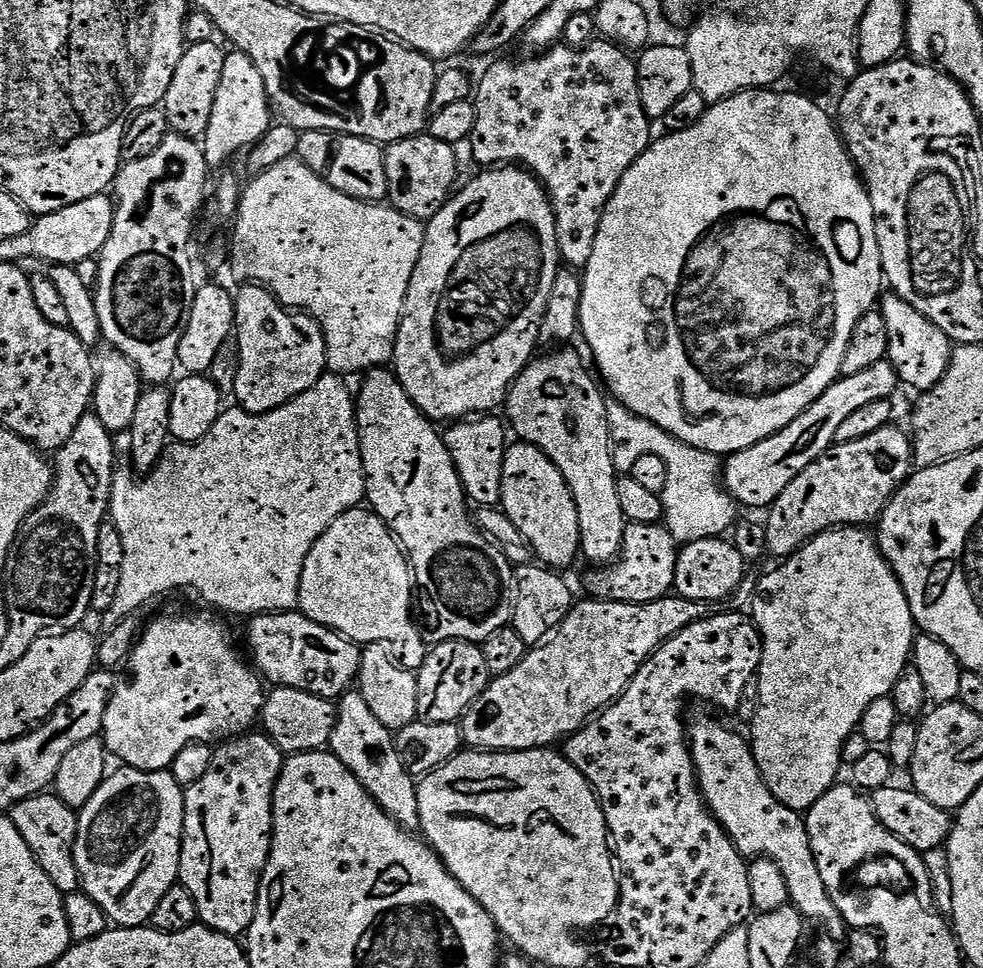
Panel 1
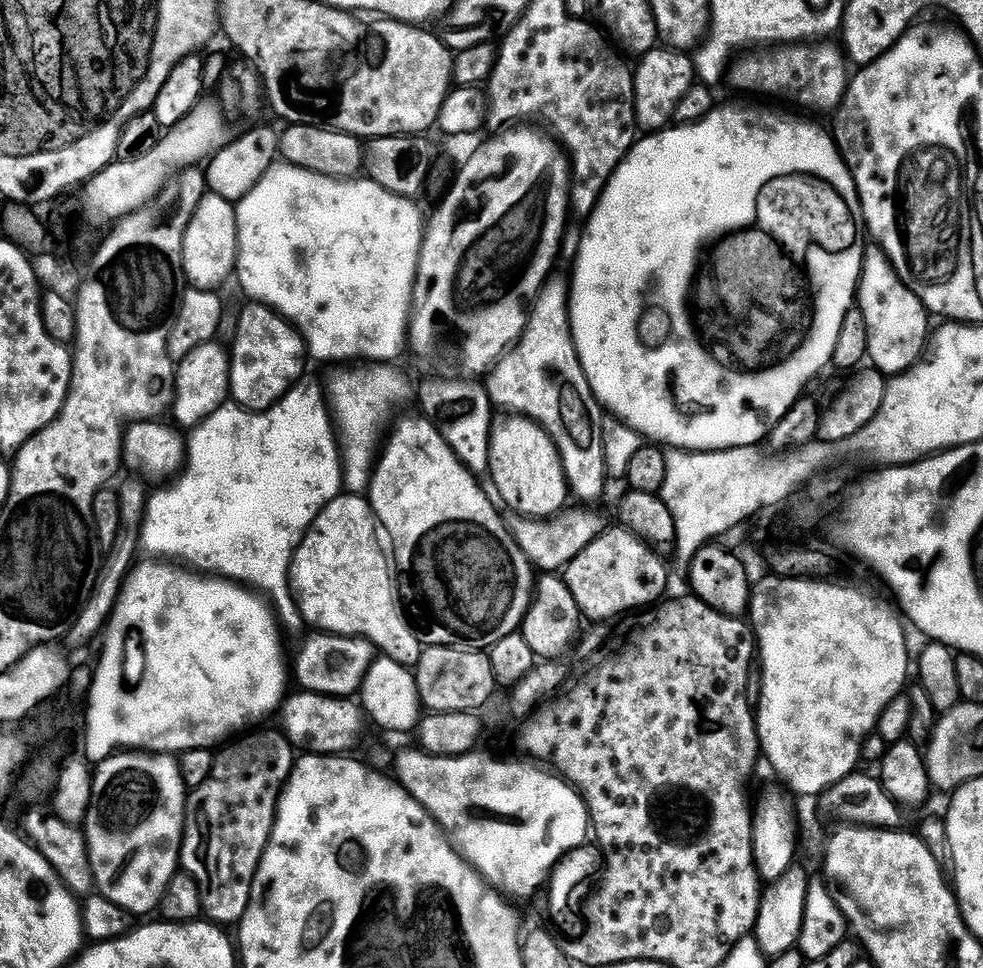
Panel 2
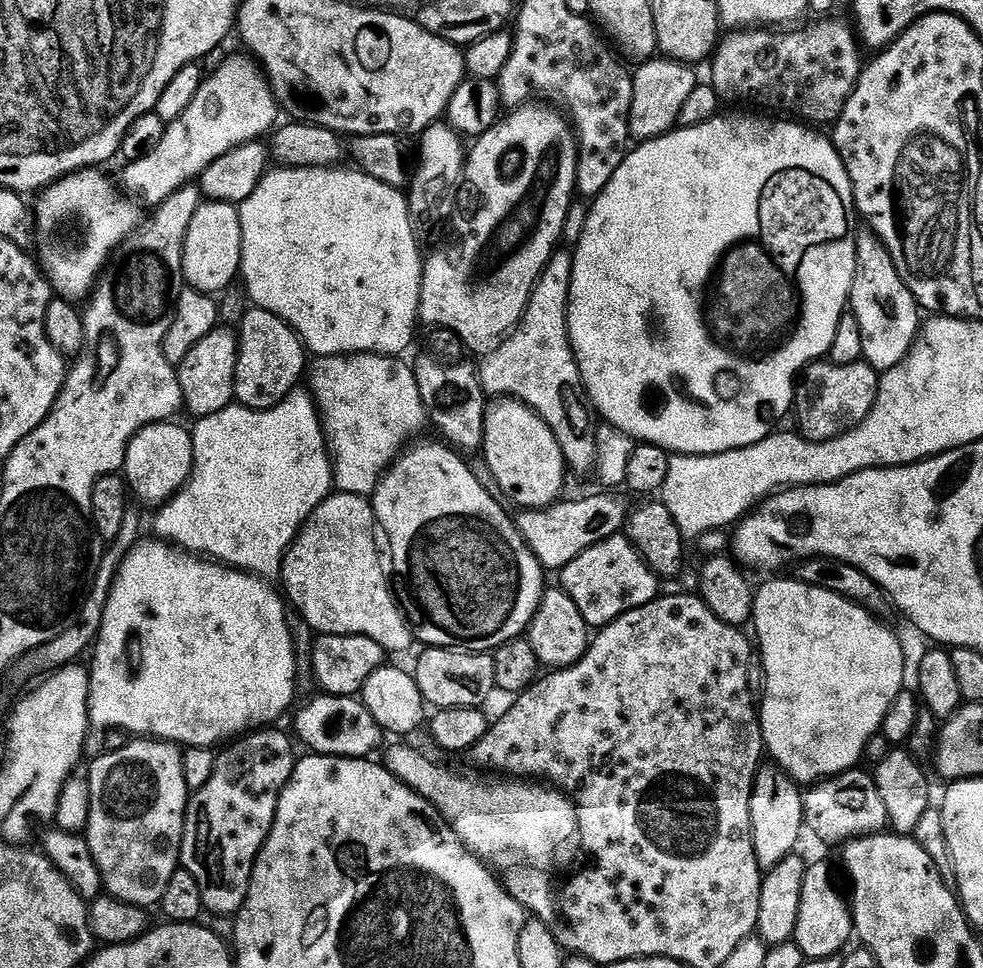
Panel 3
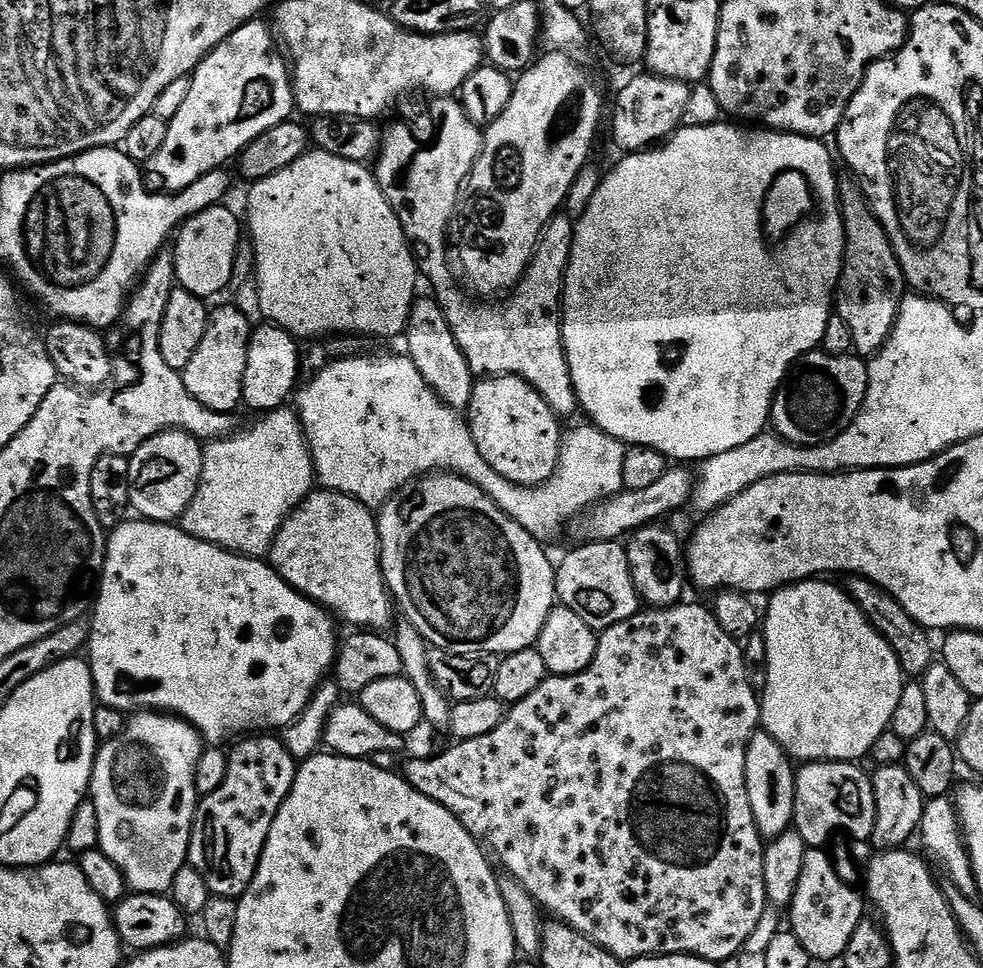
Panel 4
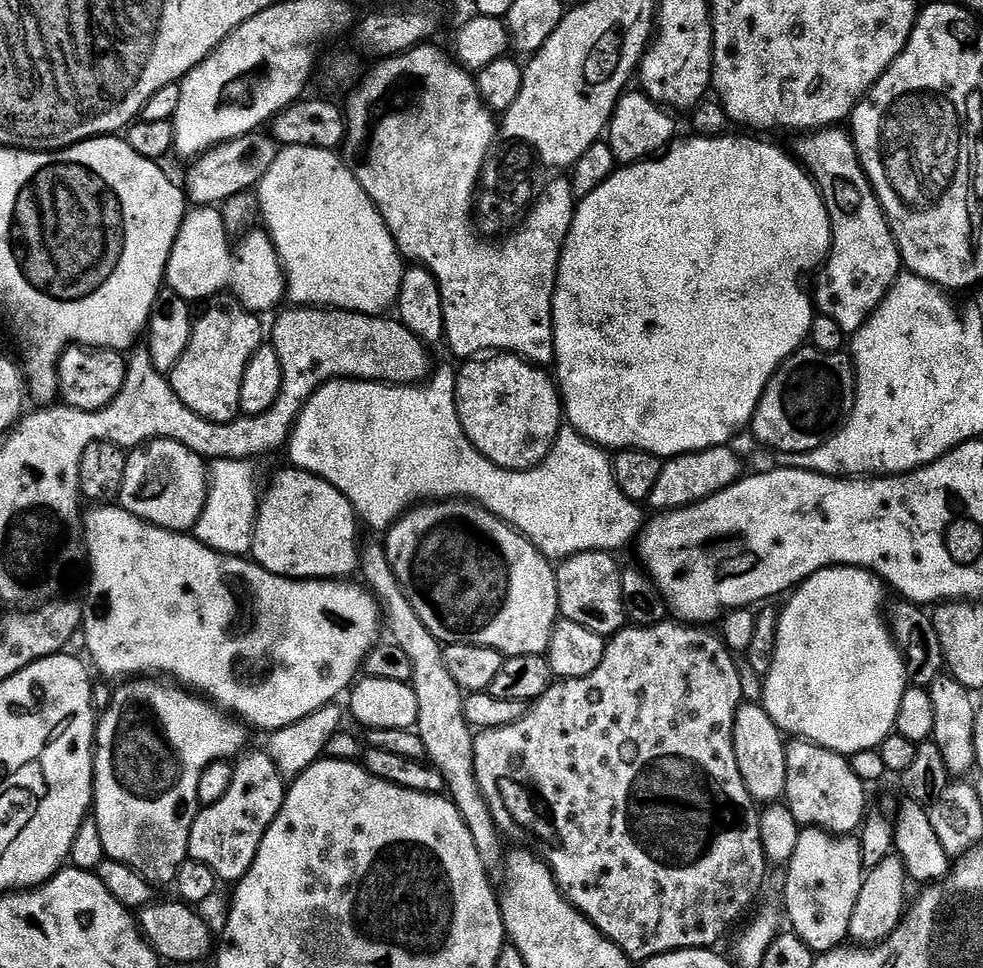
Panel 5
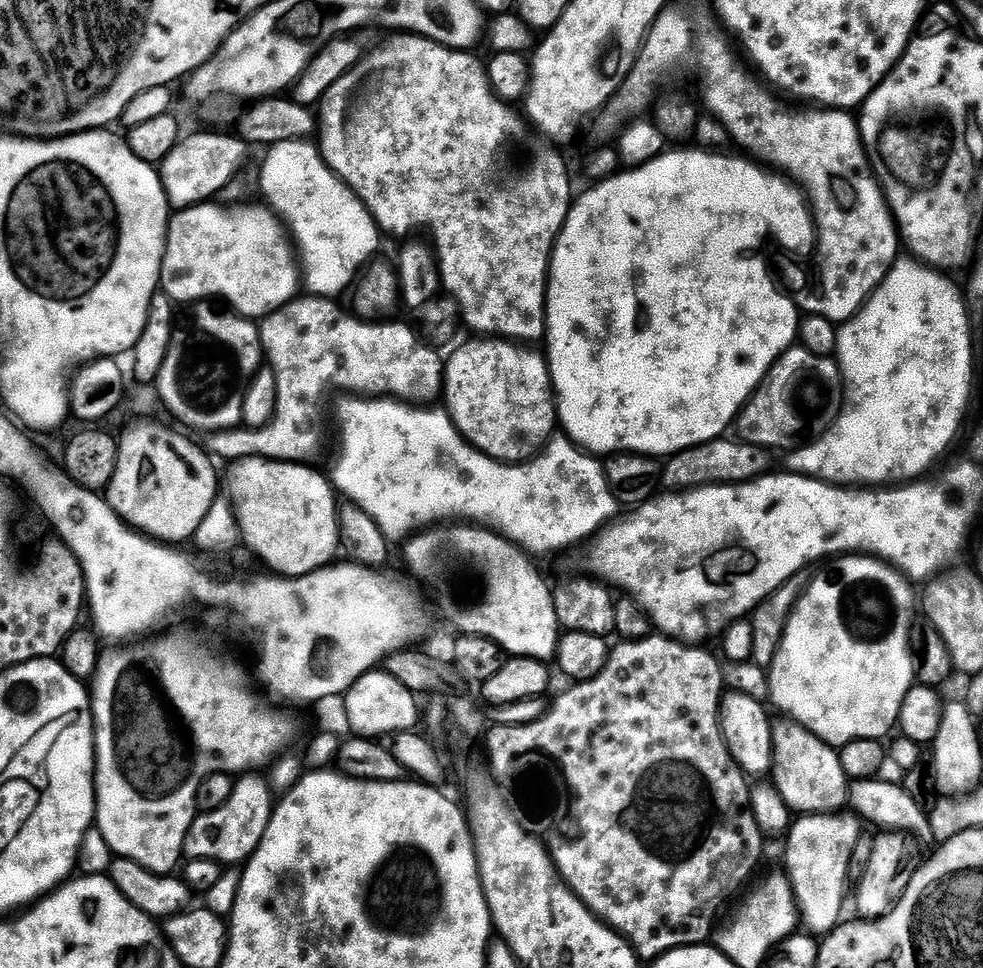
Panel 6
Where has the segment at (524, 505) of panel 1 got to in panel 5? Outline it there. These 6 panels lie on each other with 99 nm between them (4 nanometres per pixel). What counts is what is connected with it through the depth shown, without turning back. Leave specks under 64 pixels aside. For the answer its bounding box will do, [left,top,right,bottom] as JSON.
[456,352,562,472]

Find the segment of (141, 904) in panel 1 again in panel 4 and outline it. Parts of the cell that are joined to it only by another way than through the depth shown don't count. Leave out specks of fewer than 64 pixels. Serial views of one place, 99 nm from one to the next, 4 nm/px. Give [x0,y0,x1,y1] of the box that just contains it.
[90,712,202,894]

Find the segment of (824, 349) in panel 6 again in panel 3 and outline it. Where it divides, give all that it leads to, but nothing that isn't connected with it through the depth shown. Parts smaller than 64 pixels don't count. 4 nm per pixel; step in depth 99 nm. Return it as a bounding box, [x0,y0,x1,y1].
[795,310,881,440]

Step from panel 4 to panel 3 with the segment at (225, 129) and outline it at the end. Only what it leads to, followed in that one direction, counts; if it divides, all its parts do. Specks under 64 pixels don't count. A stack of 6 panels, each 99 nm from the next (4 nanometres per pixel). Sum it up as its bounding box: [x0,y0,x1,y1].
[124,55,278,206]

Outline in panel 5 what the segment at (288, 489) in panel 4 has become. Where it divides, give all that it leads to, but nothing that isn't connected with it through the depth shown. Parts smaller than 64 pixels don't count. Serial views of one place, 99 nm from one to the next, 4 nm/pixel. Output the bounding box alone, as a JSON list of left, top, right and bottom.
[194,459,262,557]

